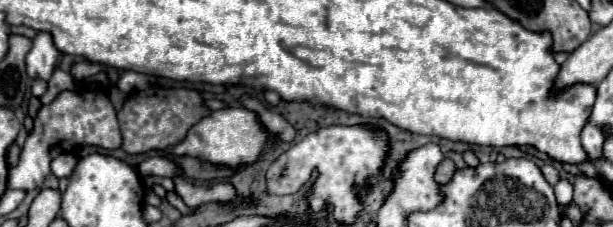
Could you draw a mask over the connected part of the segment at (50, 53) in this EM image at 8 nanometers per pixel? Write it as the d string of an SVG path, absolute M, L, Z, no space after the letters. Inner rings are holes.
M40 31L32 39L32 49L26 57L26 71L32 79L48 81L56 67L56 59L58 59L58 49L52 41L52 35Z

